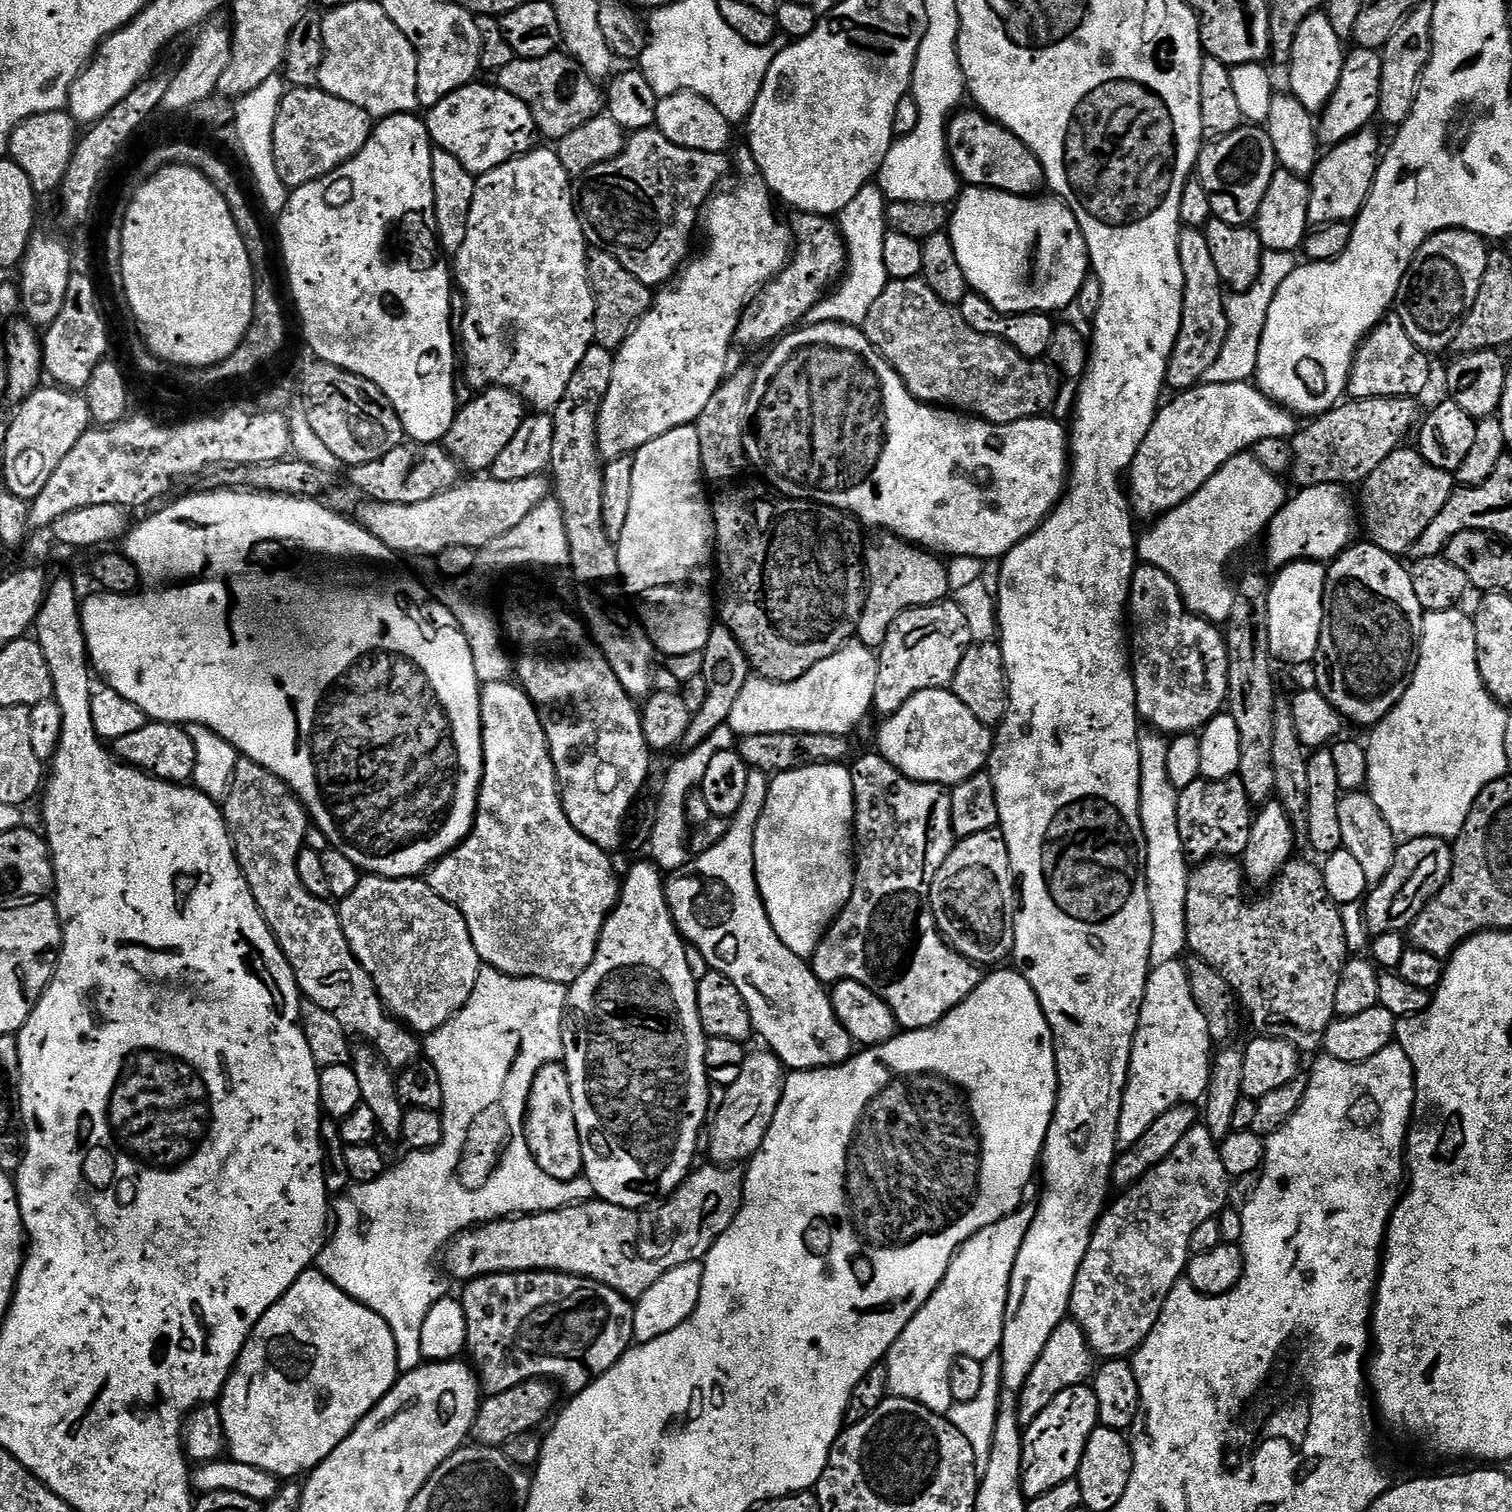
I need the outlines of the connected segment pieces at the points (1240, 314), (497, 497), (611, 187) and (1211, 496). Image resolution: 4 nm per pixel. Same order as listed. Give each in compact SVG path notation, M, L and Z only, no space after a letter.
M1265 251L1262 258L1262 270L1258 282L1245 292L1232 292L1227 297L1228 334L1226 346L1218 356L1218 362L1206 370L1203 383L1221 384L1222 382L1248 382L1256 375L1259 347L1262 346L1262 334L1266 330L1267 315L1270 314L1270 304L1274 302L1274 294L1278 294L1278 286L1294 274L1298 266L1297 257L1290 252Z
M544 474L534 478L518 478L518 482L502 482L491 478L468 479L472 480L458 482L442 494L434 494L434 498L429 498L427 502L395 504L365 499L362 502L364 504L357 506L355 519L392 552L435 558L442 550L446 550L446 546L487 549L498 538L502 538L502 534L510 534L518 522L534 511L534 506L550 496L550 480Z
M655 127L643 128L641 132L633 132L627 137L622 154L618 158L614 158L605 164L594 166L582 178L581 184L584 185L581 188L579 185L578 188L578 211L580 214L580 225L584 231L584 239L588 241L589 245L603 246L614 258L618 258L618 262L622 262L622 266L626 266L626 270L630 270L630 274L634 274L634 278L638 278L638 282L649 286L667 285L689 259L690 253L688 251L692 248L692 231L696 228L696 215L699 212L701 215L702 209L710 199L710 195L717 191L716 183L727 174L728 168L730 172L729 157L723 152L686 150L686 146L674 146L674 142L670 142L670 138L666 138L666 134L656 131Z
M1245 454L1230 458L1226 466L1222 466L1212 477L1186 502L1182 502L1165 516L1159 517L1151 525L1148 533L1139 537L1136 545L1137 557L1150 566L1158 566L1158 570L1166 570L1170 578L1174 578L1174 586L1182 594L1186 606L1196 616L1203 616L1205 620L1217 626L1227 625L1230 610L1234 610L1236 590L1234 580L1228 577L1228 563L1236 556L1239 548L1244 548L1256 535L1263 533L1268 523L1284 509L1285 481L1279 476L1270 474L1262 462L1254 454Z

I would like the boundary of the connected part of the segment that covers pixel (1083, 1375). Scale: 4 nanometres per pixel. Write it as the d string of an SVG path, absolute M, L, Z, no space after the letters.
M1065 1318L1058 1330L1050 1334L1050 1342L1046 1342L1046 1350L1042 1350L1042 1358L1034 1362L1034 1370L1030 1370L1030 1378L1026 1378L1026 1386L1020 1391L1020 1422L1027 1426L1066 1390L1075 1384L1088 1384L1094 1376L1094 1353L1088 1345L1088 1337L1076 1325L1075 1320Z

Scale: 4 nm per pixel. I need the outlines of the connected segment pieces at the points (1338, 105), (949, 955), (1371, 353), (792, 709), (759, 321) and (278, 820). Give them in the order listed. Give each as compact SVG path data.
M1353 47L1347 53L1342 78L1338 90L1334 92L1328 107L1318 120L1316 139L1321 145L1341 144L1346 138L1358 134L1377 119L1380 111L1380 91L1382 90L1382 66L1384 57L1375 48Z
M875 751L872 752L866 753L865 756L858 757L859 755L857 755L850 764L852 785L854 786L854 802L856 803L856 819L854 821L856 881L854 882L854 890L850 894L850 902L840 911L840 917L828 926L828 931L825 932L822 942L816 947L816 952L810 958L810 967L812 973L825 986L835 986L840 980L862 982L862 986L874 990L874 994L878 994L878 998L882 998L888 1003L896 1023L901 1029L913 1032L919 1028L934 1026L943 1016L950 1014L950 1010L957 1008L979 986L982 972L971 960L968 960L962 954L958 954L945 942L932 913L932 883L938 874L938 870L942 870L942 862L946 862L946 858L950 858L952 847L958 842L952 825L952 793L943 784L927 784L926 782L906 778L885 756L881 756Z
M1389 314L1364 337L1352 366L1352 373L1348 376L1347 395L1354 400L1419 397L1419 392L1427 390L1428 379L1432 376L1428 360L1429 353L1423 352L1414 342L1414 338L1406 334L1406 326L1402 326L1399 314Z
M849 642L834 655L818 662L802 678L789 684L763 680L761 676L749 675L746 686L738 694L734 707L730 709L728 727L737 737L750 734L782 734L783 732L809 732L810 734L838 734L848 736L864 720L867 712L873 711L872 700L878 678L880 661L877 653L859 642Z
M796 214L793 217L793 220L790 220L790 227L794 237L794 251L787 266L765 288L761 288L754 302L749 303L744 309L736 331L737 345L745 344L748 348L756 348L759 344L768 346L779 340L781 336L793 331L801 322L807 321L812 307L829 295L830 289L846 271L848 248L844 245L844 235L840 232L837 221L826 216L807 214Z
M241 758L234 770L230 794L222 801L222 811L238 866L254 894L254 902L262 918L276 936L278 946L292 968L301 993L310 1002L322 1006L322 1010L334 1014L334 1018L338 1018L338 1022L342 1022L342 1026L353 1037L361 1036L364 1039L361 1041L375 1048L389 1068L403 1070L415 1064L422 1056L422 1044L417 1033L407 1024L400 1023L384 1007L370 974L366 974L358 958L354 958L350 942L346 942L339 911L329 901L314 898L314 894L302 886L302 878L298 878L298 854L306 846L307 840L304 839L310 829L310 817L304 809L304 803L290 790L290 786L286 786L286 782L282 782L282 778L270 774L270 770L258 766L258 762Z

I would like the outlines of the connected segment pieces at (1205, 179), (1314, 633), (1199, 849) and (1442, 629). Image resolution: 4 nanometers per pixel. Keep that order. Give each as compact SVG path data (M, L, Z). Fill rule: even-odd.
M1242 126L1205 143L1196 161L1198 178L1202 186L1206 186L1206 194L1210 194L1213 217L1230 226L1248 226L1255 221L1277 170L1274 142L1270 142L1270 134L1264 126Z
M1297 560L1275 573L1270 590L1270 654L1284 664L1311 665L1316 658L1324 621L1328 569L1315 560Z
M1239 775L1224 780L1198 779L1179 789L1178 834L1182 834L1185 856L1196 862L1213 858L1240 858L1250 842L1254 806L1248 800L1246 786Z
M1454 607L1441 612L1425 612L1422 622L1420 657L1418 658L1418 666L1412 675L1410 686L1402 699L1396 703L1394 710L1390 710L1390 714L1386 714L1386 718L1382 718L1374 725L1371 729L1372 737L1366 740L1368 749L1368 782L1366 788L1371 795L1374 806L1378 806L1378 810L1382 810L1382 818L1386 818L1390 830L1396 835L1397 841L1400 842L1414 838L1426 838L1427 836L1451 841L1464 828L1466 818L1470 814L1478 794L1482 794L1482 790L1486 790L1486 786L1490 786L1490 782L1502 779L1510 768L1506 762L1506 746L1504 745L1506 742L1506 718L1509 713L1506 711L1505 705L1498 703L1489 694L1482 682L1482 674L1478 674L1478 654L1474 646L1474 622L1469 613L1460 611L1459 607Z

